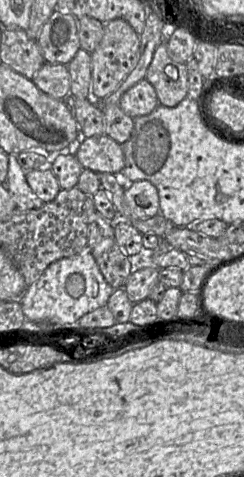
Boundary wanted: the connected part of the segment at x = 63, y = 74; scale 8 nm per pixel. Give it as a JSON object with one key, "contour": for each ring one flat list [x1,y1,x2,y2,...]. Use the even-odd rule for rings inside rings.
{"contour":[[45,63,32,78,39,90,57,100,66,100,70,93,67,65]]}

